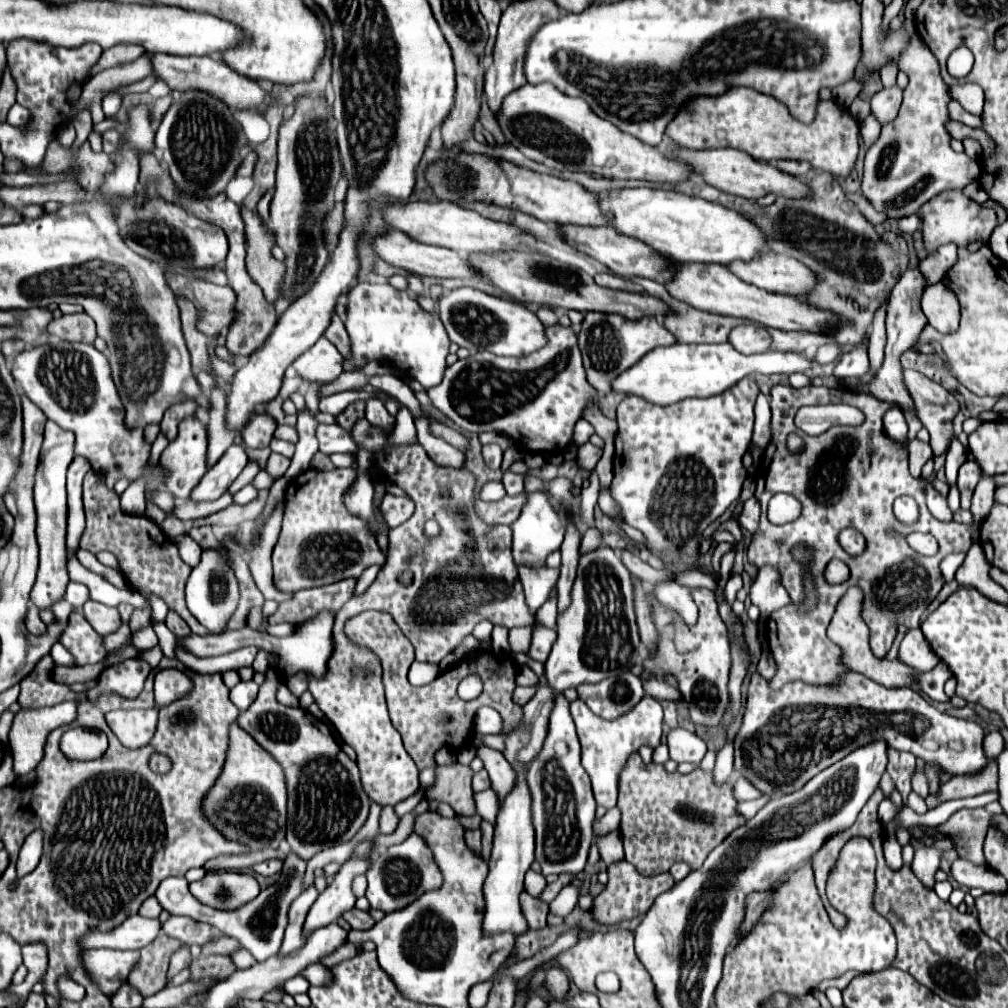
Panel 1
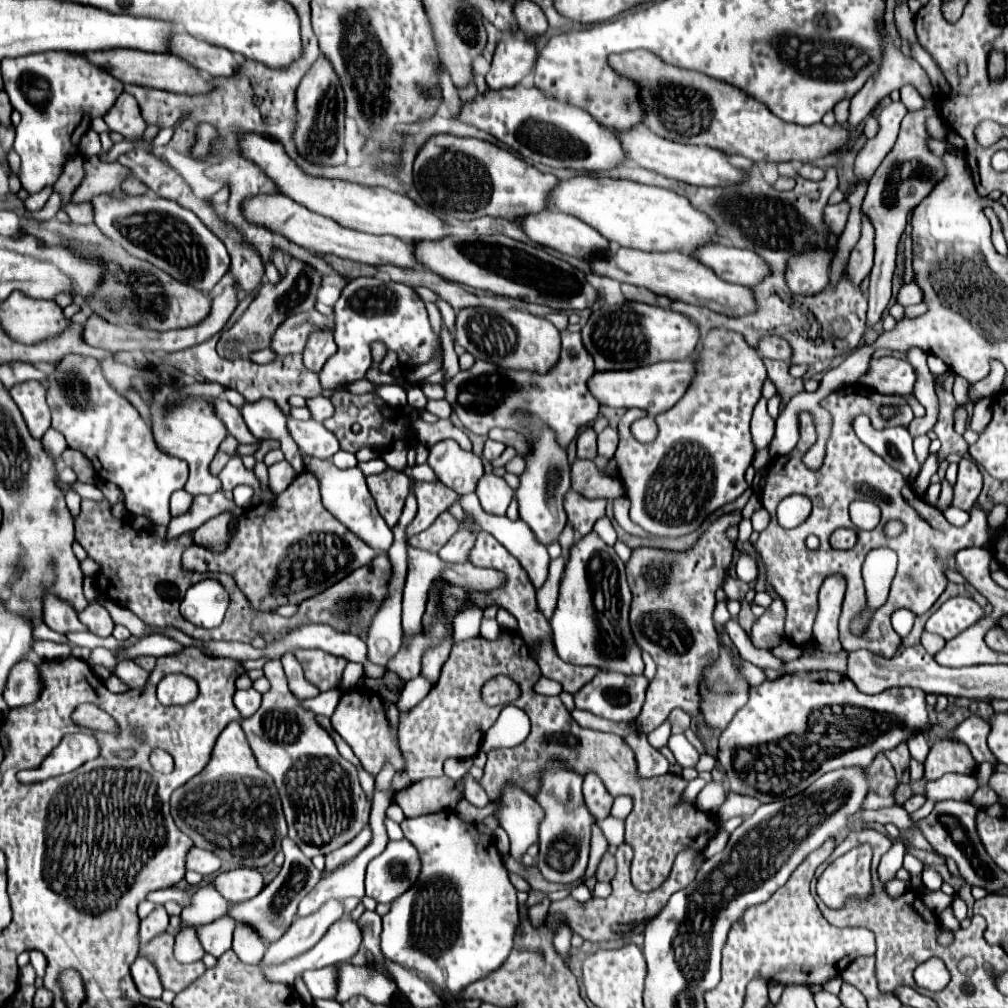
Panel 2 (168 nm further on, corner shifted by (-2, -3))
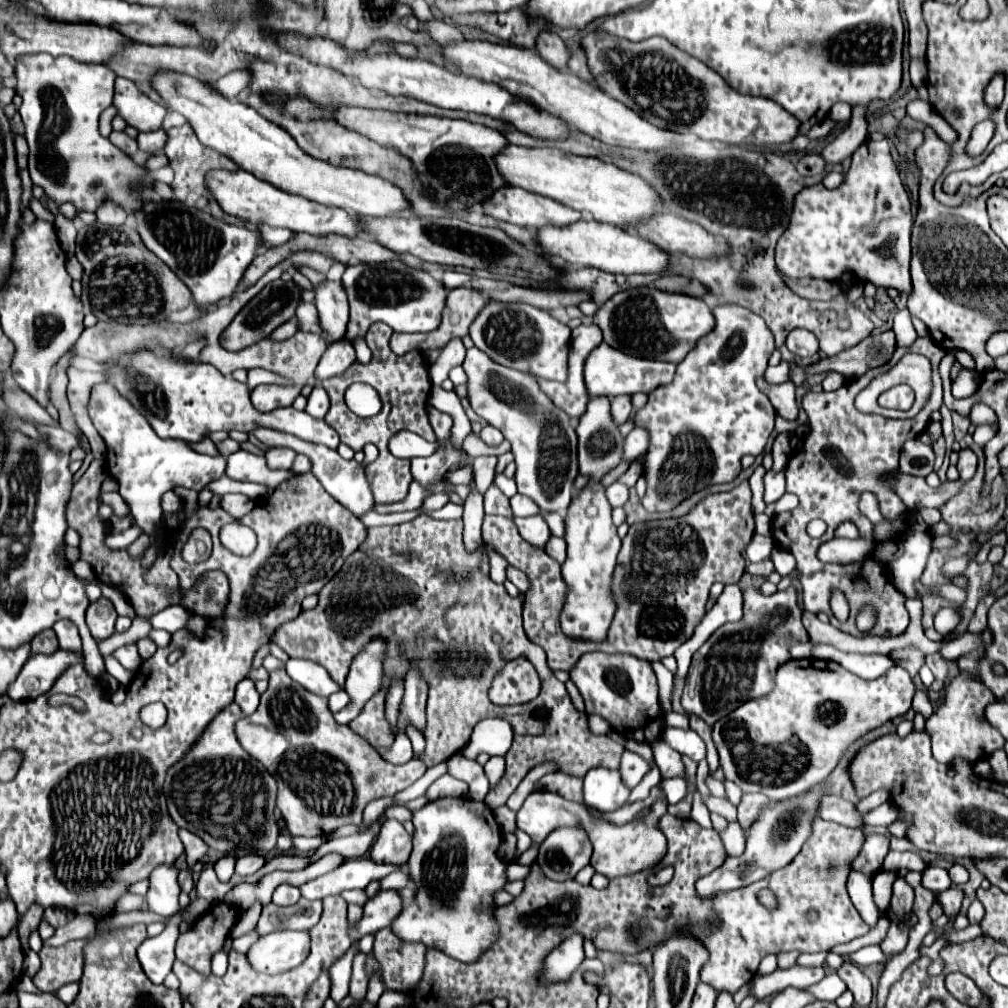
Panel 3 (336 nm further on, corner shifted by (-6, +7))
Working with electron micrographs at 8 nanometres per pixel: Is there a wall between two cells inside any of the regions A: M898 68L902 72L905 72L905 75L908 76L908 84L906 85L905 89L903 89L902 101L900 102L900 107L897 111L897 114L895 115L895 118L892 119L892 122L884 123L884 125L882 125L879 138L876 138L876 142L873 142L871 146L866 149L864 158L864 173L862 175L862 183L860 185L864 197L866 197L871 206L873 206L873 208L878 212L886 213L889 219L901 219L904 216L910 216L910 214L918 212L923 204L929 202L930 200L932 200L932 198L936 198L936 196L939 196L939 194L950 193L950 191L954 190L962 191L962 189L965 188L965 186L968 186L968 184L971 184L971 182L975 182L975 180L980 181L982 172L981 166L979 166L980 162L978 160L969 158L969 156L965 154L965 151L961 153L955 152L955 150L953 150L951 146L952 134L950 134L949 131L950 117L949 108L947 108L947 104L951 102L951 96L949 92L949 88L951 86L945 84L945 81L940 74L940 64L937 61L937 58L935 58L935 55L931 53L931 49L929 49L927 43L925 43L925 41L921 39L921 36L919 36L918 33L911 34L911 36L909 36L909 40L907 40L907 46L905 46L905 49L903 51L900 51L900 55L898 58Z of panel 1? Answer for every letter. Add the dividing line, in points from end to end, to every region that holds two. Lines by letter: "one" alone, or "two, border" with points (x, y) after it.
A: one

